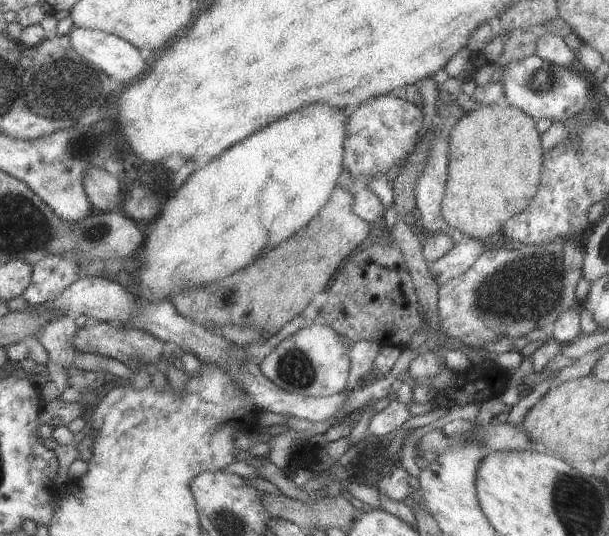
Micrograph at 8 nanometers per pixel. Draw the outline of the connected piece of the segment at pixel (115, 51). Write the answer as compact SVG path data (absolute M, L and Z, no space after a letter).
M72 27L67 34L70 47L78 57L81 57L90 67L94 67L105 73L112 79L118 79L122 83L138 77L146 63L144 63L144 53L130 43L116 37L115 35L100 31L84 28Z

